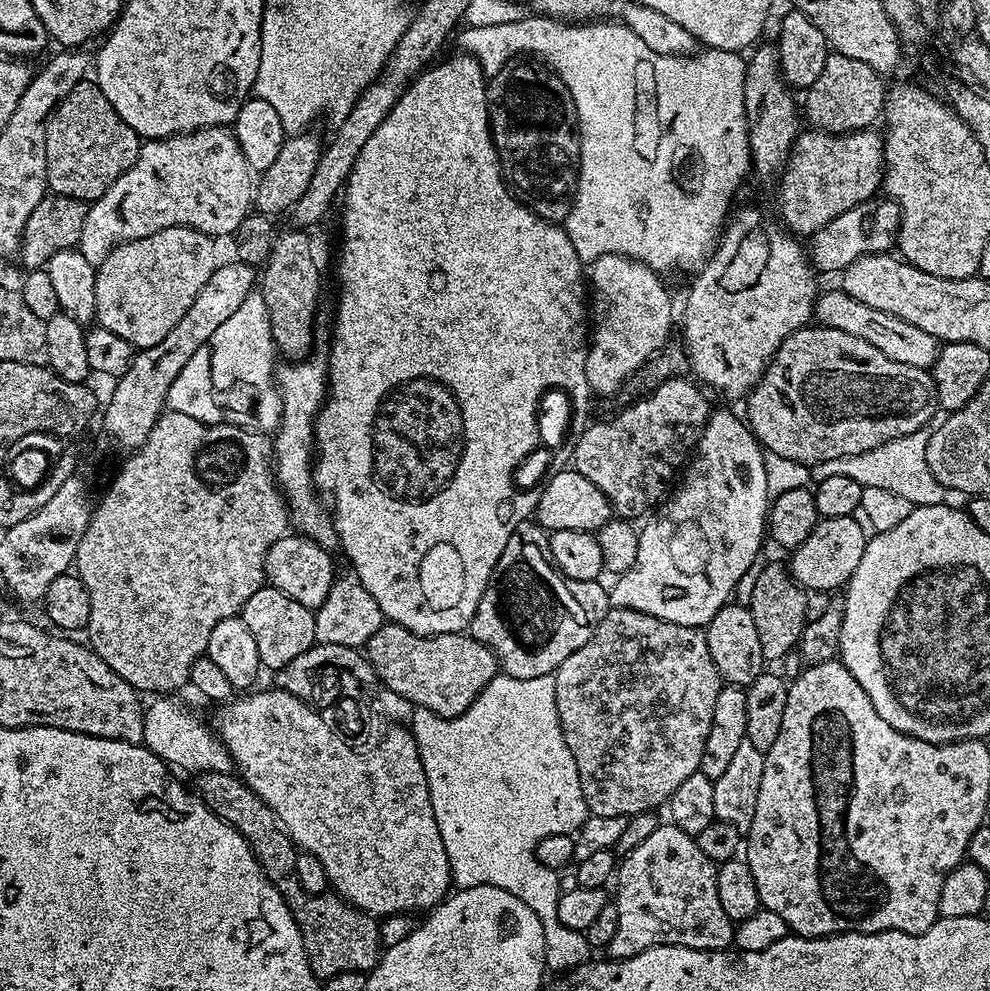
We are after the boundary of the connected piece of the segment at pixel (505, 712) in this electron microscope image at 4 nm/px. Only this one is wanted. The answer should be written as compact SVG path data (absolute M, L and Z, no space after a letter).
M498 674L480 691L478 698L461 716L447 720L425 708L413 707L410 717L410 731L418 746L418 754L422 758L422 766L426 770L426 778L430 786L430 802L434 806L434 818L438 822L438 834L442 834L442 846L446 846L446 858L450 862L452 882L457 889L473 888L474 886L498 886L514 898L526 902L534 914L538 914L538 922L544 927L544 967L549 973L563 974L572 972L578 966L589 963L590 949L588 937L578 930L570 930L558 922L558 898L562 891L562 883L557 869L542 866L536 857L536 844L542 838L550 838L554 834L575 833L588 819L590 813L586 806L586 798L582 798L582 782L578 782L578 766L574 766L574 754L566 746L566 738L562 734L562 726L558 722L556 709L556 678L555 675L542 678L514 678Z

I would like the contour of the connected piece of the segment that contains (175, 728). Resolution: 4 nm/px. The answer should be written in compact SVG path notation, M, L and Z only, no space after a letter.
M156 698L144 710L143 745L154 755L173 769L181 768L184 772L199 774L202 772L232 772L232 755L220 741L215 731L200 716L195 716L190 709L176 698Z

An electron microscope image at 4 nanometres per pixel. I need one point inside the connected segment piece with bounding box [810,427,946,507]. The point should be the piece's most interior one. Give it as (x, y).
(899, 465)

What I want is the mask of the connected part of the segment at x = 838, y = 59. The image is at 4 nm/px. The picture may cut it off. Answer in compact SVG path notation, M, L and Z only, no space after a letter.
M832 52L826 58L826 66L822 66L822 74L818 74L818 78L809 88L806 89L805 100L802 100L802 112L813 129L821 132L863 132L871 129L872 124L881 119L884 102L886 99L886 83L885 77L881 73L876 72L870 66L866 66L866 62L858 62L858 58L846 58L846 54L838 54Z

